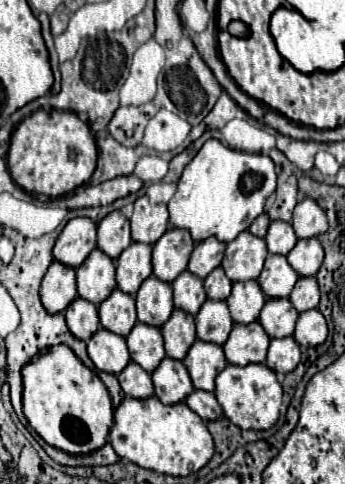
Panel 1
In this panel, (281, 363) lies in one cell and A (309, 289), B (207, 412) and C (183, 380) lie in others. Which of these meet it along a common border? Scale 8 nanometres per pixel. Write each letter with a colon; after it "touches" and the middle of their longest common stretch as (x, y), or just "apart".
A: apart
B: apart
C: apart

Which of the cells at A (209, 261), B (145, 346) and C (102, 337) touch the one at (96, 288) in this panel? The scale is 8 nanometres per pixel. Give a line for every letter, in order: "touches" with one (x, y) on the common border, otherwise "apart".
A: apart
B: apart
C: apart

